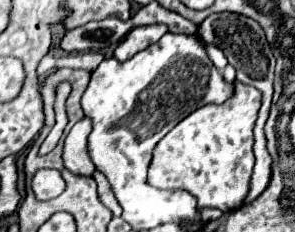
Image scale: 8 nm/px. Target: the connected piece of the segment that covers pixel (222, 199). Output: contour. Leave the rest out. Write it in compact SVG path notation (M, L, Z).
M233 81L233 95L221 105L203 105L187 115L155 147L147 183L157 189L185 189L197 197L199 209L217 207L223 213L241 207L253 173L253 125L261 107L261 91Z

